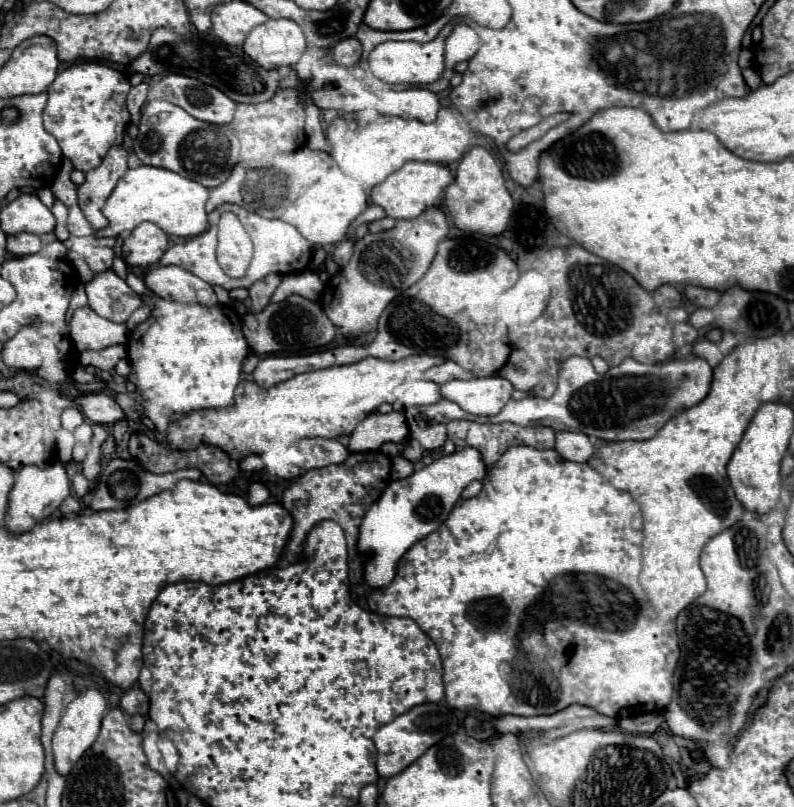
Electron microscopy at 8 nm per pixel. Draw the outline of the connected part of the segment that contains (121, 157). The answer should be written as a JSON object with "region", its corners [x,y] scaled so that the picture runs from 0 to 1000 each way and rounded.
{"region":[[[144,181],[136,186],[128,203],[108,216],[103,230],[98,230],[98,255],[106,263],[108,273],[116,278],[118,287],[128,285],[136,273],[128,268],[128,255],[134,245],[141,240],[149,223],[159,216],[159,186],[154,181]]]}

